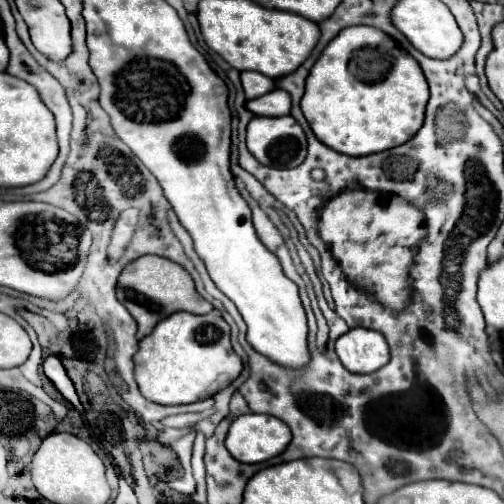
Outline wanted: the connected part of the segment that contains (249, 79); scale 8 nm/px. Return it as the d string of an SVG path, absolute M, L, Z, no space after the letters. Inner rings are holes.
M242 72L242 86L244 86L244 94L248 100L254 100L262 94L268 94L270 90L274 90L274 80L260 74L260 72Z

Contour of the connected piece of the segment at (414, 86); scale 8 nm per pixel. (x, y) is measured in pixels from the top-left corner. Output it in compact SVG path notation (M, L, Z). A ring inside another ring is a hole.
M350 26L338 32L312 66L306 80L306 94L302 98L302 112L316 138L328 148L348 156L366 156L408 142L424 122L428 98L428 82L420 64L402 50L392 36L372 26Z

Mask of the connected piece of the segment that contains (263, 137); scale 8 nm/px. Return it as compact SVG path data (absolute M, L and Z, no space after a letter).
M254 116L246 144L260 164L272 168L296 168L306 158L306 136L292 116Z

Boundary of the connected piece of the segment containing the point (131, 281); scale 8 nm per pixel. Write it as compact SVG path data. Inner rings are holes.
M140 256L132 264L128 264L118 278L116 294L138 322L138 338L148 336L154 326L160 320L168 318L172 312L186 310L192 314L208 314L210 310L214 310L214 306L196 292L192 276L180 264L162 256Z

